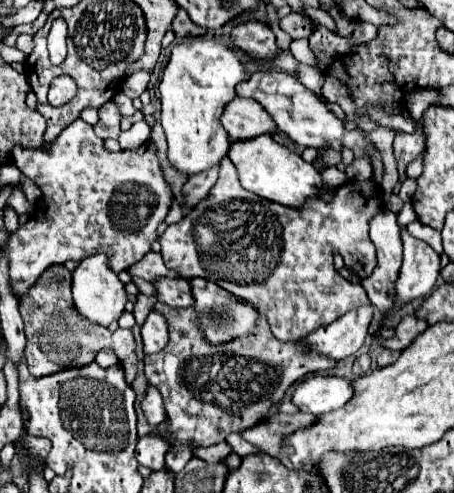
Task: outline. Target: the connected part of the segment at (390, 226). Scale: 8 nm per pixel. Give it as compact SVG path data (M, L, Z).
M387 207L379 209L369 221L369 237L377 247L377 267L375 271L361 279L369 301L385 311L391 307L391 295L395 293L395 275L399 273L403 261L403 243L399 235L397 215Z

